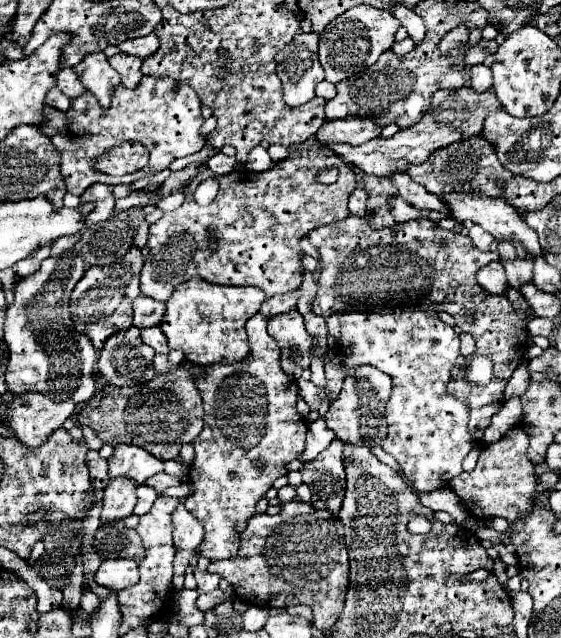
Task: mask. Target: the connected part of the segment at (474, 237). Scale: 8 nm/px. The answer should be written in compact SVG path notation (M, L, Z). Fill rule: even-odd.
M472 226L470 228L470 240L472 240L472 244L474 244L474 248L478 248L478 250L488 250L488 246L490 246L490 242L494 240L488 232L484 232L480 226Z

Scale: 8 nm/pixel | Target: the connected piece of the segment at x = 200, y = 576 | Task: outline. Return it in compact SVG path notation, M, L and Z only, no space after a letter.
M192 562L192 568L194 568L194 578L198 582L198 592L212 592L220 586L220 576L218 574L210 574L208 570L200 570L194 562Z

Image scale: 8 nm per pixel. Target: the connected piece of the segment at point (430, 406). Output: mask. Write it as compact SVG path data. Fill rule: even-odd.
M346 310L346 312L340 312L340 328L342 328L342 336L340 336L340 342L338 342L338 354L342 356L342 374L344 376L350 376L350 368L356 368L356 366L374 366L382 372L386 372L390 378L392 378L393 388L386 404L386 422L388 422L388 436L382 444L382 448L392 454L396 458L396 462L400 464L404 476L408 478L408 482L418 490L418 492L432 492L432 490L438 490L438 488L444 488L448 486L450 478L458 476L462 472L462 460L466 458L466 454L472 450L472 440L468 436L468 408L464 402L456 402L448 392L446 392L446 384L450 382L450 370L454 368L456 364L456 358L460 356L460 340L456 336L456 332L452 330L452 326L444 324L436 312L426 312L426 310L406 310L406 312L400 312L400 314L376 314L376 312L360 312L360 310Z

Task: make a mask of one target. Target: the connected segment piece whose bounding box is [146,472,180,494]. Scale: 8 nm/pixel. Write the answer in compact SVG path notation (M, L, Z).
M160 472L160 474L152 476L152 478L148 478L148 480L146 480L146 484L148 484L148 486L152 486L158 494L162 494L162 490L164 490L164 488L168 488L168 486L180 486L180 478L168 476L166 472Z

